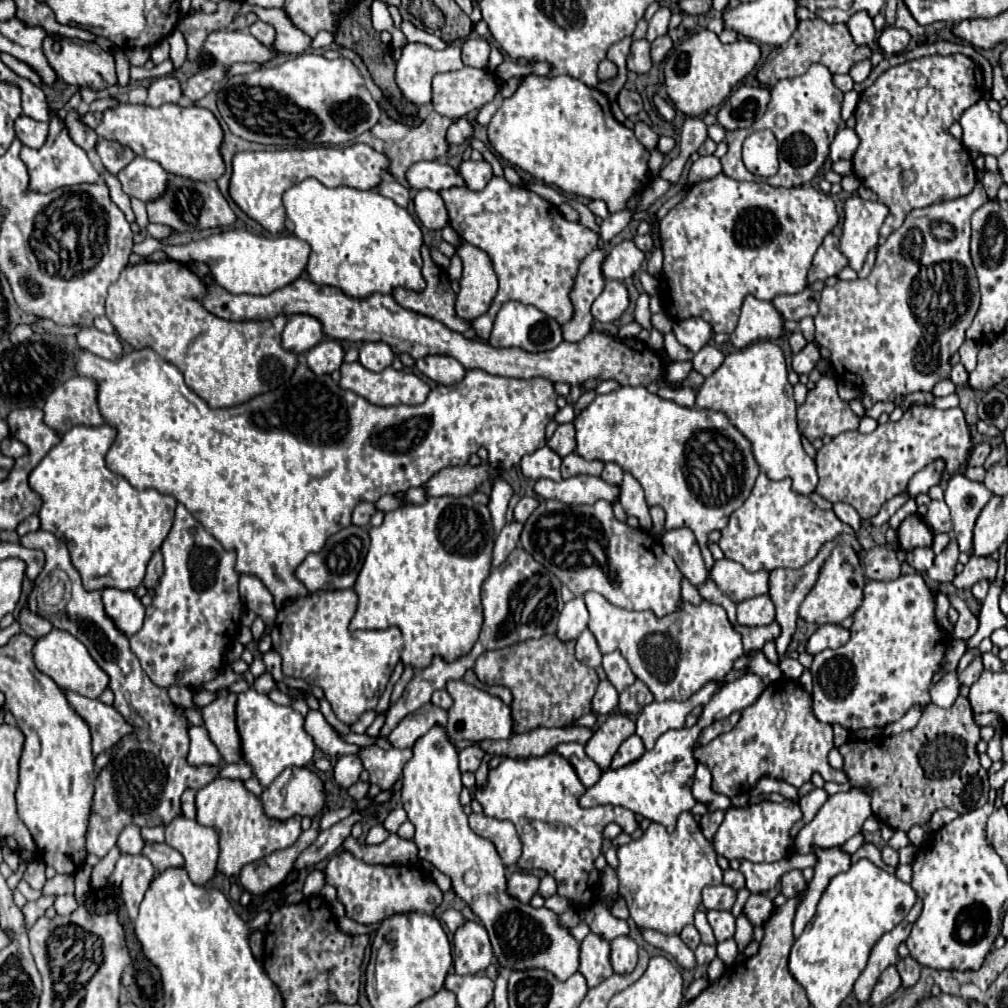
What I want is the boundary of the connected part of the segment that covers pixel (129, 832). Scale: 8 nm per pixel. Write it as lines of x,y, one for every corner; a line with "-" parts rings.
127,826
121,832
121,836
117,840
117,846
119,846
121,854
141,854
145,842
143,842
143,838
139,834
139,828
137,826

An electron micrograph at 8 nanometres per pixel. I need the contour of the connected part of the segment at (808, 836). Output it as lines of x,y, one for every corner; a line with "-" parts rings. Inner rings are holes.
853,786
851,790
847,792
837,792
837,794
831,794
827,798
827,802
821,806
821,810
817,812
817,816
805,824
799,834
795,836
795,846
797,846
797,852
799,854
807,854
811,850
807,850
809,846
817,844
821,848
831,848
831,846
843,846
851,836
855,836
861,828
863,828
863,822
873,816
873,810
871,810
871,792
867,788
861,788
861,786

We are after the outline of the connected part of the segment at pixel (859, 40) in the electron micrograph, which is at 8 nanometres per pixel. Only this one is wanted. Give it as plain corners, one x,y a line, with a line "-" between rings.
855,12
849,22
849,32
855,40
855,44
865,44
865,46
873,46
875,44
875,38
877,38
877,30
873,26
873,18
867,14
867,12

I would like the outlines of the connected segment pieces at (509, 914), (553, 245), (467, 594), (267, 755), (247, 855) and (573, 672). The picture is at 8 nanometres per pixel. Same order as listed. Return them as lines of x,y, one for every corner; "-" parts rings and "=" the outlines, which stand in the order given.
435,726
425,736
421,736
413,746
413,758
405,764
403,770
403,788
401,788
401,800
403,808
415,826
415,844
419,848
419,858
431,862
435,868
439,868
443,874
451,878
453,892
473,910
473,914
479,916
481,924
489,932
489,940
493,946
493,954
501,968
505,970
547,970
557,980
565,982
569,976
573,976
579,970
579,950
581,944
573,938
571,930
561,926
559,914
553,910
541,906
533,908
531,904
525,904
511,896
507,892
507,878
505,878
505,866
501,864
501,856
497,854
491,840
477,836
469,824
467,816
463,812
463,806
459,802
461,792
461,772
459,772
459,760
457,760
457,748
449,742
443,728
=
491,178
479,192
469,188
447,188
439,192
449,212
449,224
469,244
487,252
499,278
497,296
491,308
473,322
479,340
487,342
497,310
507,300
531,304
555,318
561,326
573,318
571,290
577,268
589,252
597,248
597,234
579,222
569,222
551,202
529,192
523,186
513,186
505,178
=
441,496
429,498
423,506
401,506
385,514
385,520
377,528
369,528
371,548
365,564
355,582
359,596
357,612
351,620
351,630
385,630
397,626
403,634
401,662
415,670
427,668
435,656
445,662
455,662
469,654
479,638
483,624
483,606
479,604
479,588
491,572
491,556
495,544
495,530
491,512
483,504
475,504
469,496
=
249,688
247,692
241,692
237,696
237,728
239,728
239,734
241,734
243,758
253,766
255,776
259,778
261,786
269,786
273,782
273,778
279,776
285,768
289,768
289,766
307,766
313,758
315,742
305,730
305,718
297,710
293,710
291,706
279,706
267,694
259,694
253,688
=
215,778
211,784
197,792
197,822
211,826
219,832
219,872
227,876
237,876
239,870
275,850
289,848
301,836
301,818
293,816
289,820
271,820
263,814
263,808
251,792
243,788
241,780
=
557,634
519,642
499,650
487,650
475,662
475,674
483,684
507,686
513,694
513,732
523,734
535,728
569,726
591,712
591,700
599,684
597,672
575,658
575,642
561,642

